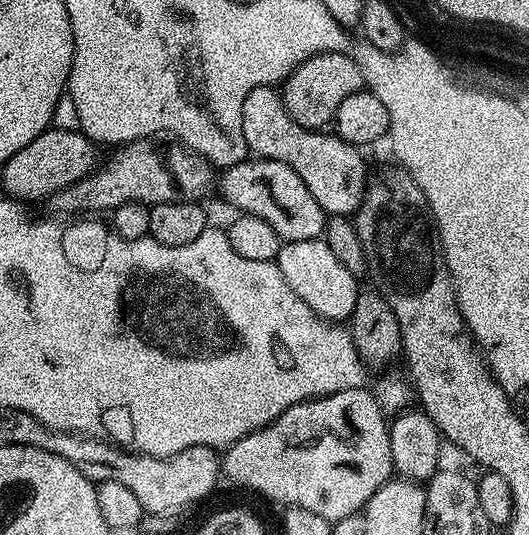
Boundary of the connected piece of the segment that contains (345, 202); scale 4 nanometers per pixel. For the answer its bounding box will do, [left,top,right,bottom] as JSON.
[243,84,367,217]

